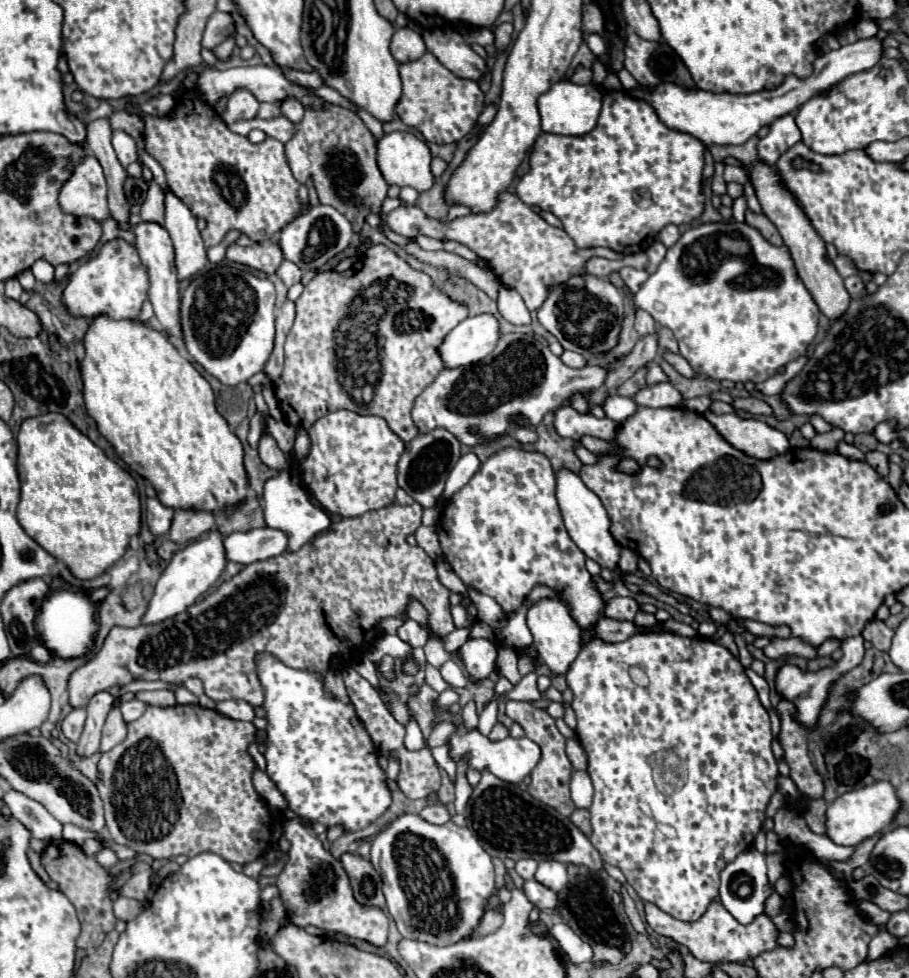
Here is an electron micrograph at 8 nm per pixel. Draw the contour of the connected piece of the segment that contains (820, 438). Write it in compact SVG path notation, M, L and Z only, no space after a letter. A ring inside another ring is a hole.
M830 430L826 434L818 434L812 438L812 446L820 452L838 452L838 430Z

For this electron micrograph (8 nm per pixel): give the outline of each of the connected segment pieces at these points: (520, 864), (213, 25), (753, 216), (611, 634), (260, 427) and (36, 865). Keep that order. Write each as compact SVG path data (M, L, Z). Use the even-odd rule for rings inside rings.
M518 860L518 862L516 862L516 872L518 872L524 880L534 878L536 868L538 868L538 862L536 862L536 860Z
M214 12L210 20L206 22L204 36L202 36L202 48L216 48L224 38L234 34L234 22L228 12Z
M746 210L746 222L748 222L750 226L758 228L758 230L764 234L764 238L766 238L768 242L772 242L772 244L776 244L776 246L782 244L782 238L780 238L776 226L774 226L762 212L756 214L756 212L752 212L752 210Z
M598 618L594 628L582 628L581 638L582 646L588 644L594 638L600 638L604 642L622 642L626 638L630 638L632 634L638 634L640 630L632 624L632 622L618 622L612 618Z
M256 412L250 420L250 434L248 434L248 442L250 442L252 448L258 446L258 440L260 440L262 434L264 434L264 414Z
M28 850L28 860L30 860L30 866L34 868L34 872L36 872L46 884L50 884L50 876L46 874L46 870L44 870L42 864L40 864L40 854L36 854L34 850Z

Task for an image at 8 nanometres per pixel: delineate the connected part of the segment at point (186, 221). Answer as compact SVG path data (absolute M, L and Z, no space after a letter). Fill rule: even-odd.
M170 190L166 192L164 206L166 206L164 228L170 232L170 240L174 244L178 278L180 280L192 278L208 262L206 260L206 246L204 246L204 240L202 240L200 230L196 226L196 216Z

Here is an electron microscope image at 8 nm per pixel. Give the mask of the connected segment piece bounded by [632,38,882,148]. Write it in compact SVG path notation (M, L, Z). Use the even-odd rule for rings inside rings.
M868 38L868 40L858 40L854 44L846 44L838 50L818 54L810 76L806 76L806 78L786 76L786 80L780 86L776 86L772 90L762 90L756 94L726 94L726 92L714 94L714 92L704 92L704 90L686 90L672 82L662 82L658 88L654 88L650 92L632 90L632 94L650 102L654 106L654 110L658 112L660 120L668 128L688 132L708 148L712 144L744 144L762 126L768 126L776 118L782 118L786 114L794 114L806 100L824 92L832 84L844 80L850 74L870 70L880 60L880 56L882 56L880 40Z

